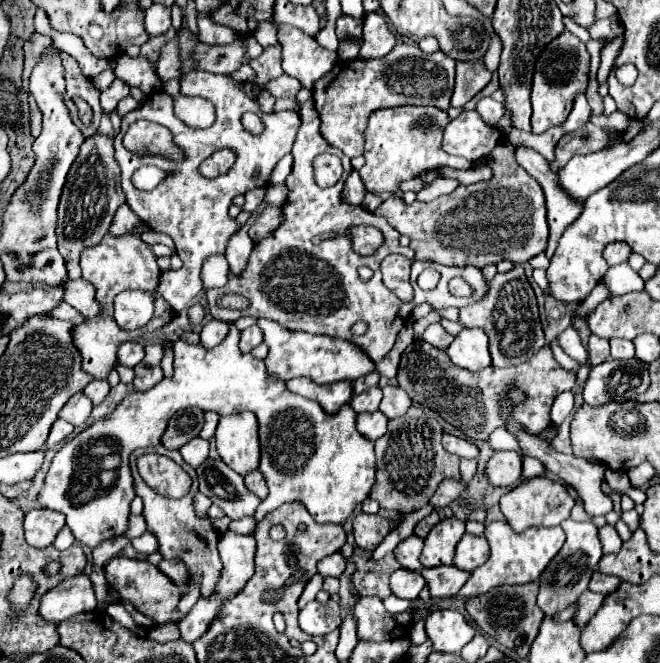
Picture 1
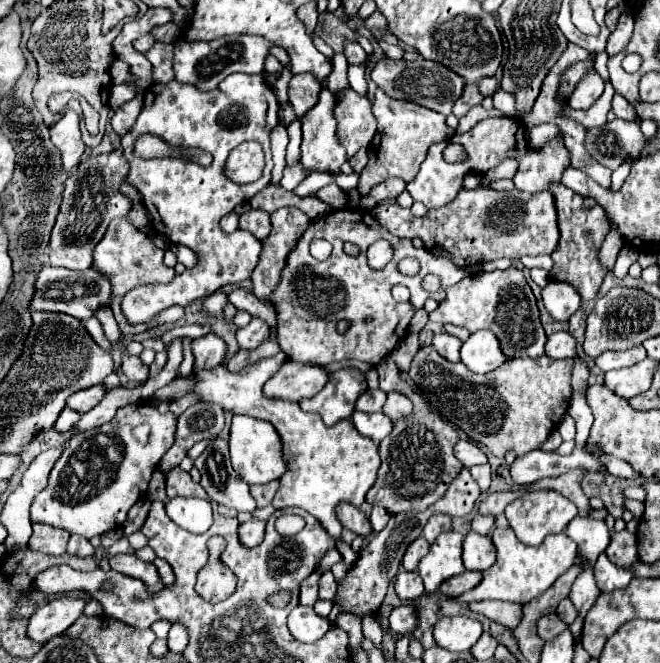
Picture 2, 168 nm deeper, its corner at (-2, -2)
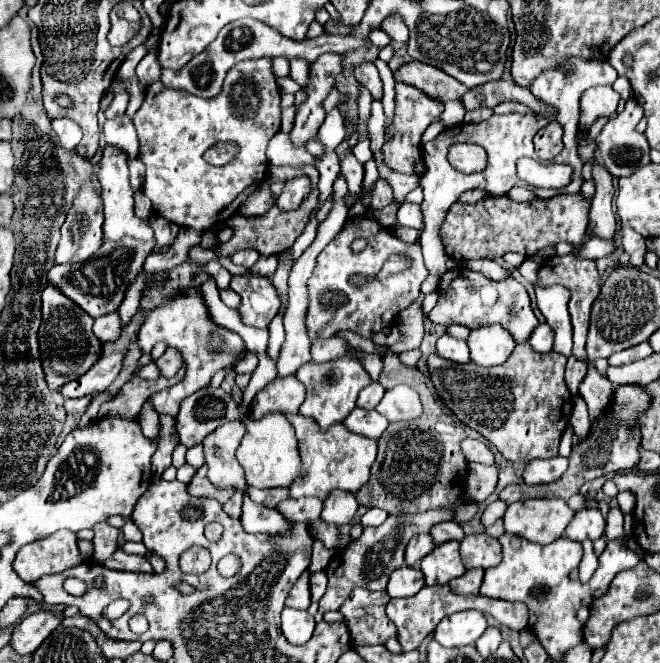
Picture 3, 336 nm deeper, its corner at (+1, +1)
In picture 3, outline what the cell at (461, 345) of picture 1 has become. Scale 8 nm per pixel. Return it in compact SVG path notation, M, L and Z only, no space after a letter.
M501 324L471 330L467 344L471 350L471 360L479 366L499 366L515 348L513 336Z

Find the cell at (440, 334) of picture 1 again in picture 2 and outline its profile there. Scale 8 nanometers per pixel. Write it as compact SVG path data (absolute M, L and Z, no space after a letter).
M440 333L440 335L434 337L432 345L434 345L434 349L436 349L444 359L448 359L448 361L460 361L458 351L460 351L460 347L462 347L462 341L456 339L454 335Z

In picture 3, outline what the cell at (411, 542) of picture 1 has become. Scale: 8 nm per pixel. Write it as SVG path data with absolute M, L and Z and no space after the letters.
M431 534L413 536L407 544L407 550L405 550L405 564L407 566L417 566L427 556L427 552L431 552L433 548L435 548L435 542L433 542Z

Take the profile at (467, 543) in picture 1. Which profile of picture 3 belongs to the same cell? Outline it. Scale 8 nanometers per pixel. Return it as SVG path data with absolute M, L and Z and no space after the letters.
M471 534L461 540L461 560L467 570L497 566L501 558L501 544L489 534Z

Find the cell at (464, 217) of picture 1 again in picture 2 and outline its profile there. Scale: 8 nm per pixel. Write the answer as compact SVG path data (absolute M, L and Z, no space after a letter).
M478 187L472 191L460 189L456 199L450 201L444 207L430 209L424 217L412 215L410 209L402 209L396 203L380 203L372 211L374 219L386 227L392 235L398 237L420 237L424 241L424 249L432 255L446 255L456 267L470 267L494 259L518 259L524 255L550 255L558 243L558 223L556 223L556 207L554 197L550 191L538 191L538 193L526 193L526 191L494 191L490 187Z

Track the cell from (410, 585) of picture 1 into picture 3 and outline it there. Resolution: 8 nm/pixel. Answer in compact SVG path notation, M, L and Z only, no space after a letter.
M403 566L395 572L391 572L389 584L387 584L387 594L391 598L409 598L409 596L415 596L423 586L425 586L423 572L419 568Z

